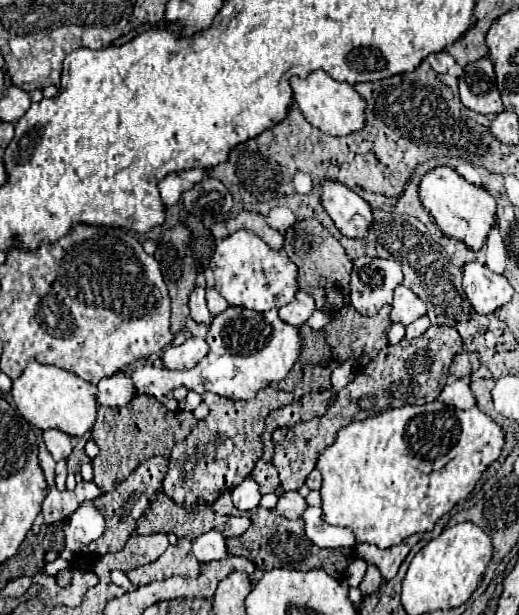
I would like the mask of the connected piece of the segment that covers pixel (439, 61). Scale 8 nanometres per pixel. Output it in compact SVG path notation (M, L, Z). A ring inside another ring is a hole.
M438 52L438 54L430 54L428 56L430 66L438 72L438 74L446 74L452 66L454 66L454 58L448 52Z

